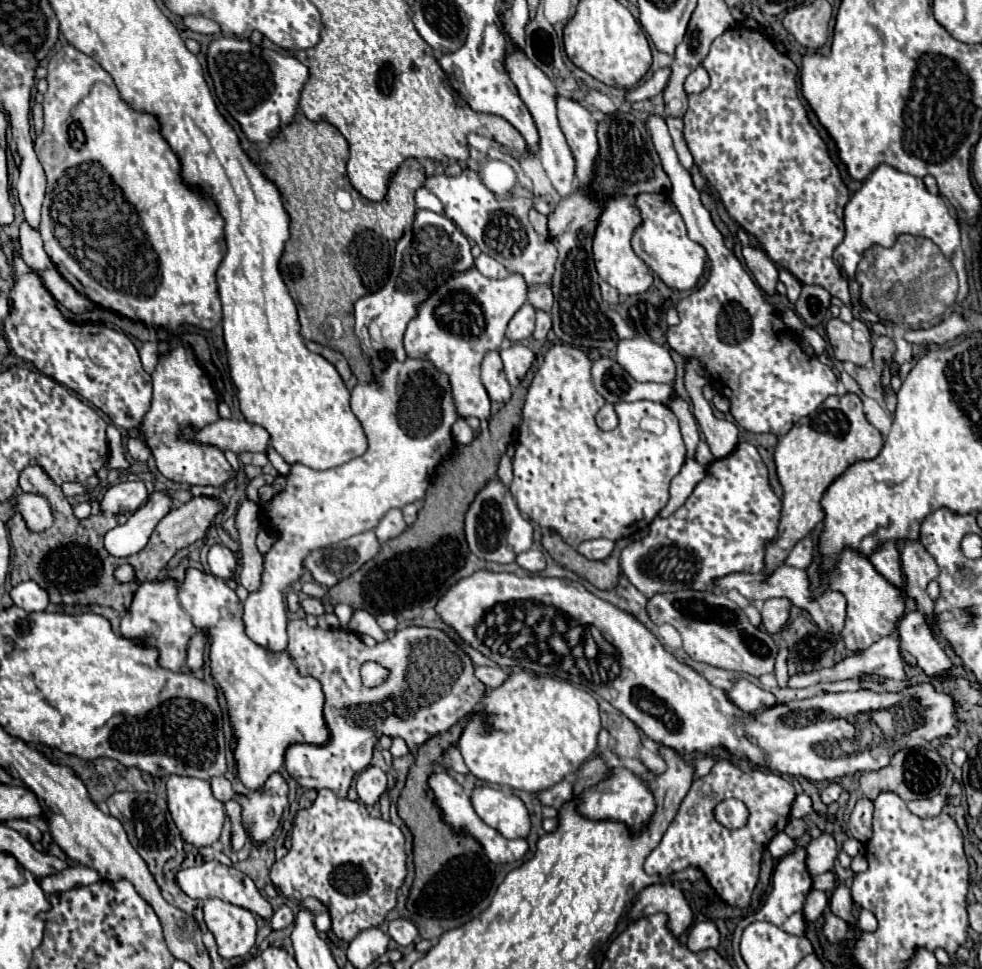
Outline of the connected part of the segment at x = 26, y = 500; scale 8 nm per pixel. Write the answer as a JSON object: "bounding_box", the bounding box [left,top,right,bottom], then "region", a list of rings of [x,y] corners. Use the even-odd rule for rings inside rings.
{"bounding_box":[17,494,53,532],"region":[[[21,494],[17,498],[17,510],[21,510],[27,526],[33,532],[43,532],[53,524],[53,516],[49,504],[39,494]]]}

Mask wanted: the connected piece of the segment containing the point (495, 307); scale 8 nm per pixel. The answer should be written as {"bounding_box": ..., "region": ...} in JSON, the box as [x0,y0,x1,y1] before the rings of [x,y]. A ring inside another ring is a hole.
{"bounding_box":[403,268,527,420],"region":[[[469,268],[453,278],[445,280],[421,306],[417,306],[417,318],[409,322],[403,344],[409,358],[425,358],[437,366],[437,370],[449,376],[453,390],[453,402],[461,418],[475,416],[479,420],[489,418],[489,396],[479,380],[479,366],[487,352],[499,350],[507,322],[527,300],[527,284],[523,276],[511,274],[503,280],[483,276],[477,268]]]}

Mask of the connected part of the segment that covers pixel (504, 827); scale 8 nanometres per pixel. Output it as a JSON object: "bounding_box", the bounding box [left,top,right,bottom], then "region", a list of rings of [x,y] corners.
{"bounding_box":[471,786,531,838],"region":[[[477,786],[471,792],[471,802],[479,818],[505,838],[527,838],[531,818],[519,796],[491,786]]]}

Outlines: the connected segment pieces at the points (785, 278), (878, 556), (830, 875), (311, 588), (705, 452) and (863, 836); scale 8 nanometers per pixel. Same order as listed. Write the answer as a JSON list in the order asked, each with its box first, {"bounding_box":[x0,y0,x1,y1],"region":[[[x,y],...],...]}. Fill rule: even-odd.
[{"bounding_box":[779,270,801,304],"region":[[[781,270],[779,280],[787,286],[787,298],[789,298],[789,302],[795,304],[797,298],[799,298],[799,292],[801,292],[801,282],[795,276],[791,276],[789,272],[785,272],[785,270]]]},{"bounding_box":[869,542,903,588],"region":[[[885,542],[879,550],[875,550],[869,556],[869,562],[875,566],[875,570],[887,578],[891,584],[897,588],[903,588],[903,572],[901,572],[901,562],[899,562],[899,552],[893,542]]]},{"bounding_box":[813,870,835,890],"region":[[[829,870],[825,874],[819,874],[819,876],[813,876],[813,886],[817,890],[833,890],[835,888],[835,872]]]},{"bounding_box":[301,582,327,598],"region":[[[303,582],[303,588],[301,588],[307,596],[313,596],[313,598],[323,598],[327,594],[327,588],[317,584],[317,582]]]},{"bounding_box":[697,440,715,466],"region":[[[701,440],[699,446],[697,446],[697,462],[703,464],[703,466],[709,466],[713,460],[715,460],[715,458],[713,458],[713,454],[711,454],[711,450],[709,450],[709,446],[707,446],[707,442]]]},{"bounding_box":[849,798,873,842],"region":[[[867,798],[857,800],[851,818],[849,818],[849,834],[861,842],[871,838],[871,816],[873,816],[873,802]]]}]

